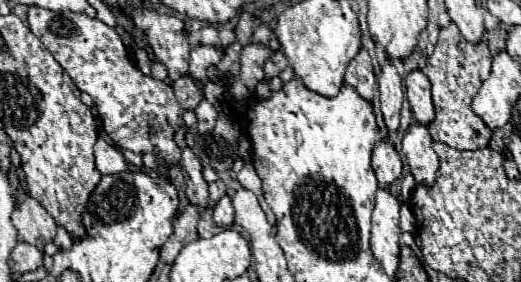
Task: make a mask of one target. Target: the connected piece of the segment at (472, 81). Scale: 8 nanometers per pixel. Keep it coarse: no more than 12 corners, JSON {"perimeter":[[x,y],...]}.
{"perimeter":[[455,23],[439,31],[423,73],[429,133],[455,149],[489,147],[471,101],[491,73],[485,43]]}

